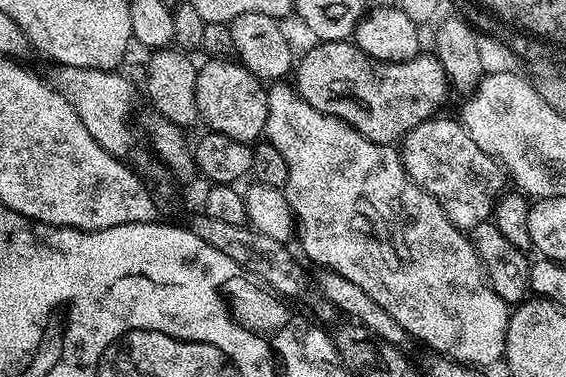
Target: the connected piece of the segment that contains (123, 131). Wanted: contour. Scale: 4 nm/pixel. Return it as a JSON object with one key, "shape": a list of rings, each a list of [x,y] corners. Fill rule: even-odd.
{"shape":[[[49,62],[48,68],[42,72],[42,78],[54,93],[66,97],[82,117],[82,125],[90,129],[90,137],[106,149],[116,159],[127,160],[128,146],[132,143],[132,131],[128,128],[128,117],[132,113],[132,102],[136,99],[136,91],[132,88],[132,83],[126,76],[120,75],[119,70],[99,71],[89,67],[79,67],[78,65],[66,65],[65,63]]]}

